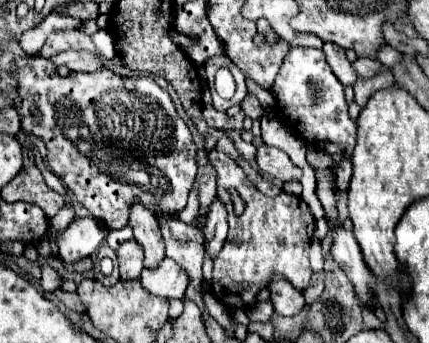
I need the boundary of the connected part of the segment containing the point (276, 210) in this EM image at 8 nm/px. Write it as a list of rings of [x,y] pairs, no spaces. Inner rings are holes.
[[[210,150],[208,162],[214,166],[218,174],[216,196],[222,198],[222,204],[228,212],[228,238],[224,242],[222,252],[214,258],[214,278],[212,278],[212,294],[228,308],[228,310],[248,310],[256,302],[256,294],[264,288],[270,278],[278,272],[288,276],[290,282],[302,292],[312,276],[308,262],[308,248],[316,230],[316,220],[308,208],[308,204],[298,198],[282,192],[276,198],[268,198],[258,192],[252,182],[246,178],[242,168],[224,152]],[[228,186],[234,186],[246,208],[240,216],[234,214]]]

